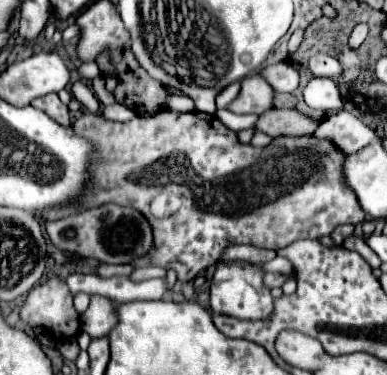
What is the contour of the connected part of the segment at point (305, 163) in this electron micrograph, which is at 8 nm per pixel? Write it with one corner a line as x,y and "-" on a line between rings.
161,111
155,117
135,117
127,123
105,119
101,113
81,113
73,129
77,135
93,141
99,149
93,185
87,189
81,205
85,209
103,203
129,205
141,211
155,235
155,247
147,257
133,261
135,267
161,265
173,267
179,281
191,281
199,271
219,261
219,253
229,245
253,245
263,249
285,249
299,239
319,239
331,235
343,223
363,223
365,213
347,183
343,181
345,153
329,139
315,135
279,135
267,147
239,143
235,131
227,129
209,113

